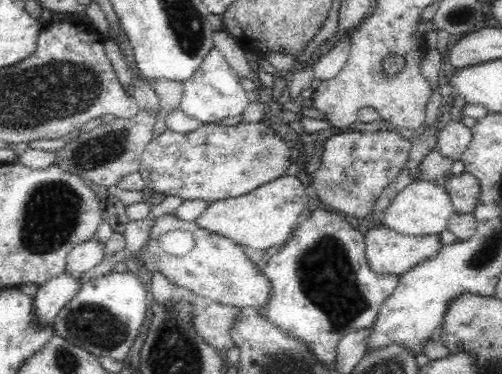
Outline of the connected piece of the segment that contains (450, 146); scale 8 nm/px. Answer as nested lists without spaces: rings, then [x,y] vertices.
[[[451,120],[439,132],[436,148],[450,161],[459,161],[472,142],[471,123],[467,120]]]

